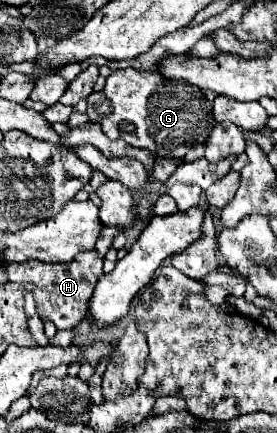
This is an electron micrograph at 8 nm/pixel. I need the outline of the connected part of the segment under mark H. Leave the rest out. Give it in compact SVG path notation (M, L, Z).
M86 251L70 263L42 265L42 321L52 321L56 329L72 329L88 313L88 303L102 275L102 259L96 251Z

